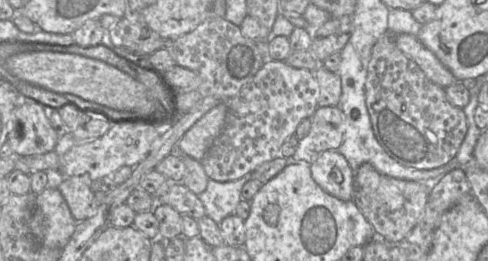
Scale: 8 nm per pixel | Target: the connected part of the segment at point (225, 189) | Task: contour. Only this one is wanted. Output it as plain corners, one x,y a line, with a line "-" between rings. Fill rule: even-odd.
249,173
238,180
227,182
209,179
205,191
197,195
205,207
206,215
220,224
225,217
234,214
242,200
242,188
253,179
252,176

